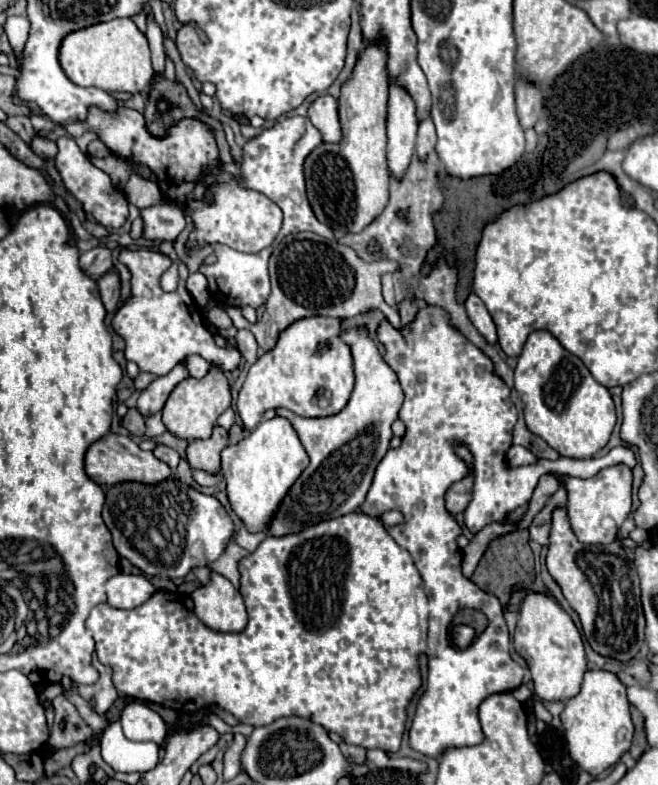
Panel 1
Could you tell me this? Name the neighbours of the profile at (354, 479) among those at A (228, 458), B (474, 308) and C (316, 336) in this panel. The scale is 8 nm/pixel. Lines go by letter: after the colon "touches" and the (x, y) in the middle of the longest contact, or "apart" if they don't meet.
A: touches (300, 473)
B: apart
C: touches (348, 399)

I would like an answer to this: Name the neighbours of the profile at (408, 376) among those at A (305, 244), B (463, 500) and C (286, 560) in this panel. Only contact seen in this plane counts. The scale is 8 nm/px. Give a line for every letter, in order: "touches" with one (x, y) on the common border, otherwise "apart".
A: touches (393, 326)
B: touches (444, 497)
C: touches (421, 579)

